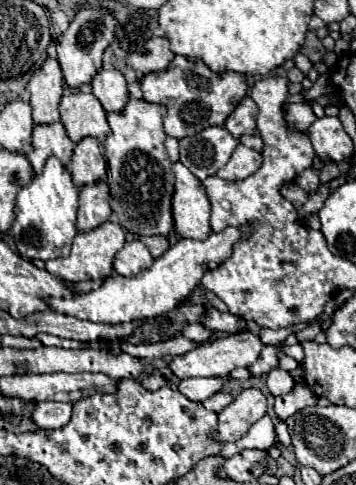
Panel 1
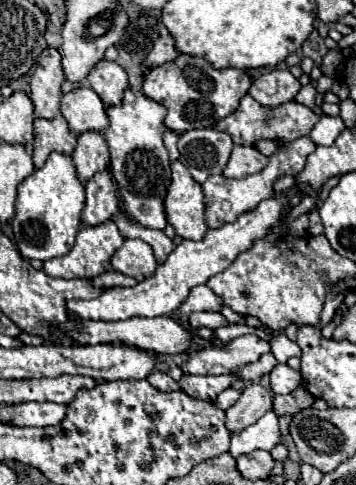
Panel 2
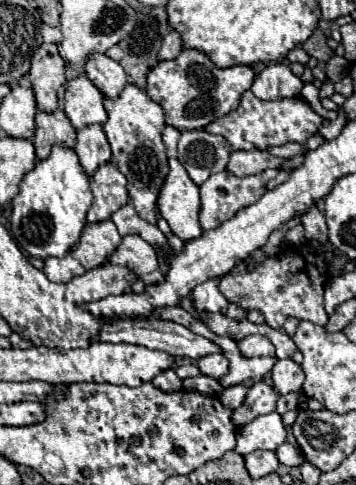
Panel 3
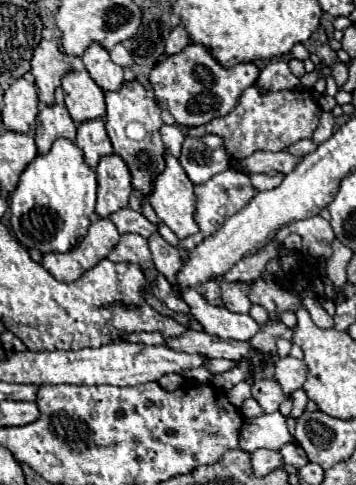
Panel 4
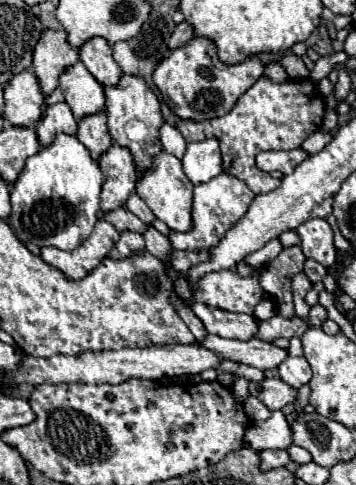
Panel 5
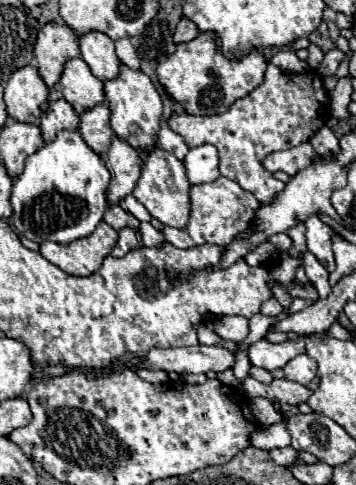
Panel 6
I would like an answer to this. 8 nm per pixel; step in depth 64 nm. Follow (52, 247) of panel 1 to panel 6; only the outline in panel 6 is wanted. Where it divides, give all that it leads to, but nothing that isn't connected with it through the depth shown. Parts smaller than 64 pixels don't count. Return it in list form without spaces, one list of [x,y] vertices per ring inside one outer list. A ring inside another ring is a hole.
[[[60,130],[56,140],[46,142],[40,150],[36,150],[32,156],[26,158],[26,168],[16,178],[12,188],[12,198],[10,198],[14,208],[12,222],[22,236],[38,244],[46,240],[56,240],[60,244],[78,240],[80,236],[92,234],[96,226],[104,220],[104,214],[108,210],[108,198],[106,198],[108,184],[110,184],[110,172],[106,170],[104,160],[84,142],[80,132]]]

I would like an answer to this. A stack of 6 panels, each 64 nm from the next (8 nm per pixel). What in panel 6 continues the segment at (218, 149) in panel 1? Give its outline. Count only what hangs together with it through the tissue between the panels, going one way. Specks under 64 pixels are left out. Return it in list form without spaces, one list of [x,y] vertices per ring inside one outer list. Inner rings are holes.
[[[204,144],[200,148],[190,148],[184,158],[186,178],[190,184],[204,184],[212,182],[220,176],[218,172],[218,152],[212,144]]]

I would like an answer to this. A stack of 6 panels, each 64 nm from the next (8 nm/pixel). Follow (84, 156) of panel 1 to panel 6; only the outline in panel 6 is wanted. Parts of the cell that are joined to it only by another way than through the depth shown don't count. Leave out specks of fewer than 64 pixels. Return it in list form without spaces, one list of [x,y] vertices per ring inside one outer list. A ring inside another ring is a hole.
[[[106,102],[96,104],[94,108],[80,114],[80,134],[94,152],[108,152],[114,132],[110,128],[110,106]]]

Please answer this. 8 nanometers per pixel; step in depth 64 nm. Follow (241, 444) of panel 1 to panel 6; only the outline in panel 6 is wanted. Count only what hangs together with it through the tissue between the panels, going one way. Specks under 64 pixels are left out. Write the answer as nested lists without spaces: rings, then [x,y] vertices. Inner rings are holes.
[[[284,422],[272,424],[272,426],[262,426],[256,432],[252,432],[252,446],[262,448],[262,450],[272,450],[272,448],[284,448],[290,444],[288,430],[284,428]]]

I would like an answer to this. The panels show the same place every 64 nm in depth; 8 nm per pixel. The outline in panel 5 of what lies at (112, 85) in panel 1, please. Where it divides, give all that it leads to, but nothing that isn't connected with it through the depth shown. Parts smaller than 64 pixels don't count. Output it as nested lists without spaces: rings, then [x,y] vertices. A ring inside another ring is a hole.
[[[90,38],[80,48],[80,60],[86,64],[88,72],[104,86],[118,84],[122,70],[112,56],[112,46],[104,38]]]

